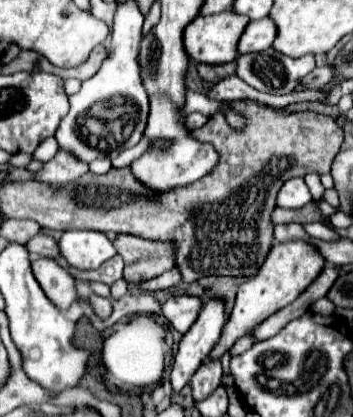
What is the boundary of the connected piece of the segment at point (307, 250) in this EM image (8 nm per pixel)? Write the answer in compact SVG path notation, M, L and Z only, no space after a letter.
M302 241L274 243L270 249L270 255L262 263L258 275L240 285L234 309L230 313L230 321L224 325L222 337L216 343L216 347L212 349L210 357L212 359L222 357L234 345L234 341L238 337L246 335L248 331L252 331L252 327L260 325L266 317L270 317L278 309L286 307L288 303L292 303L322 273L324 265L326 265L326 261L322 259L322 255L318 255L318 251L314 251L314 247L310 247L310 243L302 243Z

